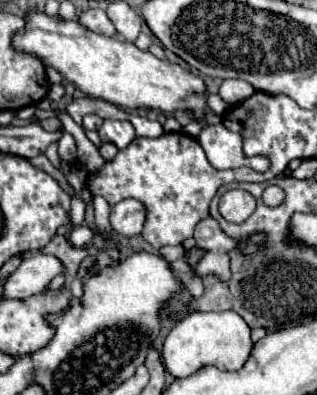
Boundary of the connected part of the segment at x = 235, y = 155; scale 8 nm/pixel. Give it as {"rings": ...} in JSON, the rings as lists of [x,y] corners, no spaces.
{"rings":[[[223,123],[203,127],[197,141],[205,149],[205,155],[215,169],[235,169],[247,163],[239,133],[225,129]]]}

